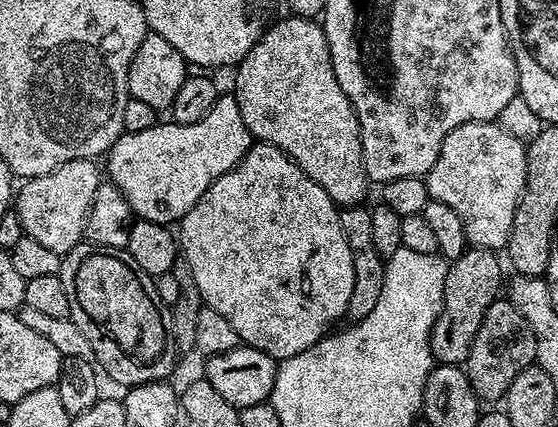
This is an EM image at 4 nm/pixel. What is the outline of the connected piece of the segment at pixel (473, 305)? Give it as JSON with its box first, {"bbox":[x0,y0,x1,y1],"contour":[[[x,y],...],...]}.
{"bbox":[430,246,504,364],"contour":[[[467,246],[466,252],[447,266],[442,311],[430,334],[430,351],[439,364],[465,364],[468,353],[472,349],[472,341],[476,341],[480,321],[484,313],[488,313],[488,305],[492,305],[495,299],[499,298],[501,291],[498,290],[501,287],[503,290],[504,287],[503,260],[498,258],[495,252],[483,247]]]}

